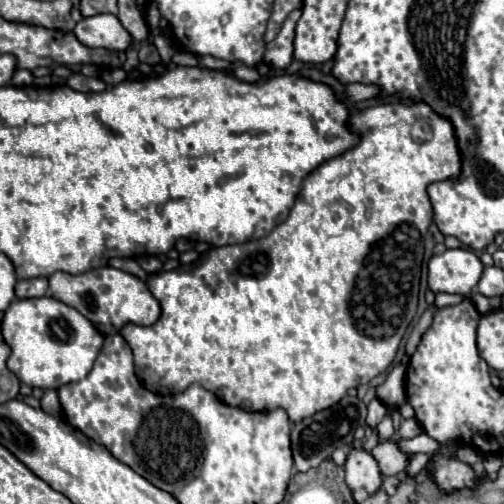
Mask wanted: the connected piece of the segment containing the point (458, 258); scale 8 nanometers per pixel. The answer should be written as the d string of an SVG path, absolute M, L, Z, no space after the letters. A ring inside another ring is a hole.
M468 248L446 250L432 256L428 264L428 286L432 292L470 294L482 276L484 264Z

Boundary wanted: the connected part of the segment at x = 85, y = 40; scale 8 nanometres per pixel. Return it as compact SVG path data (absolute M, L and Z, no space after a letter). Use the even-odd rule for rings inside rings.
M96 14L82 18L72 32L88 48L124 52L132 42L132 36L126 32L126 28L122 28L120 20L114 14Z

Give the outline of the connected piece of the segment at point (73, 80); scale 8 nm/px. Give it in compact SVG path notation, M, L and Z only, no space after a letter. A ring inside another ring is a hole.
M72 74L68 78L68 86L78 92L100 92L106 88L106 84L100 78L88 78L82 74Z

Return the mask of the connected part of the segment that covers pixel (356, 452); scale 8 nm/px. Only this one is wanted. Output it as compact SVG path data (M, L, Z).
M356 446L348 452L344 470L346 470L346 484L352 490L366 488L368 494L374 494L382 484L378 462L374 460L374 456L370 452L366 452L360 446Z

